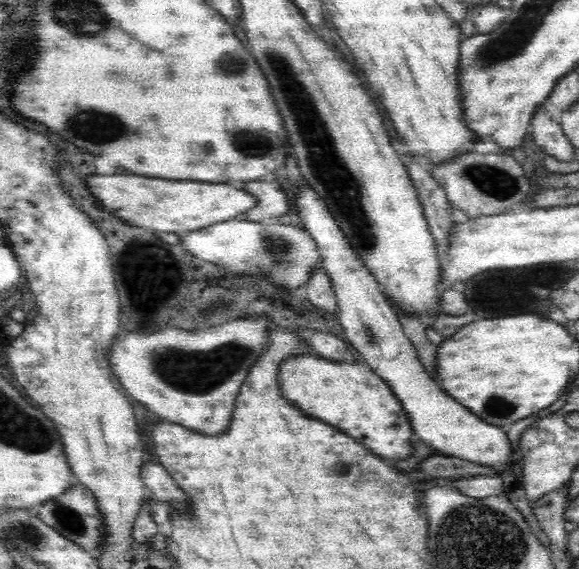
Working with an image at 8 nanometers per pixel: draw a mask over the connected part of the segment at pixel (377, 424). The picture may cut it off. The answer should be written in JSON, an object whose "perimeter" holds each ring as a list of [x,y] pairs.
{"perimeter":[[[291,355],[279,368],[279,380],[281,380],[283,396],[287,400],[291,400],[293,404],[297,404],[299,410],[307,412],[313,418],[321,418],[321,420],[329,422],[331,426],[343,430],[345,434],[349,434],[355,440],[359,440],[361,444],[365,444],[377,456],[405,460],[413,454],[411,436],[414,433],[405,410],[402,409],[401,402],[394,397],[390,387],[374,374],[367,363],[355,360],[323,360],[323,357]]]}

